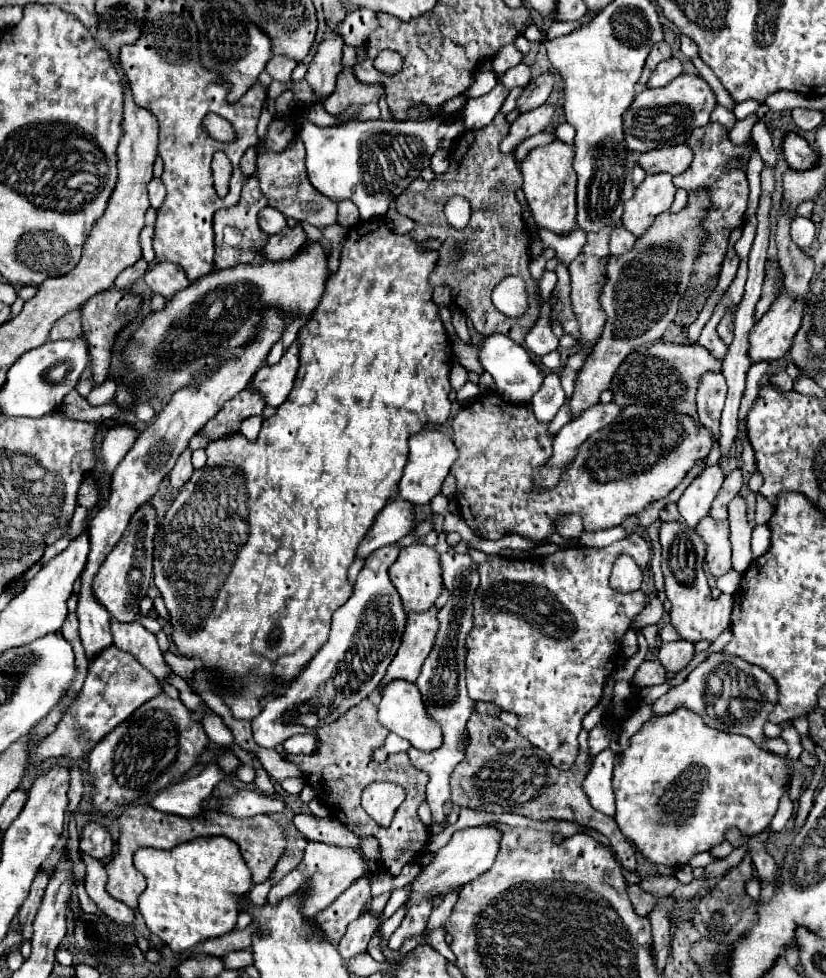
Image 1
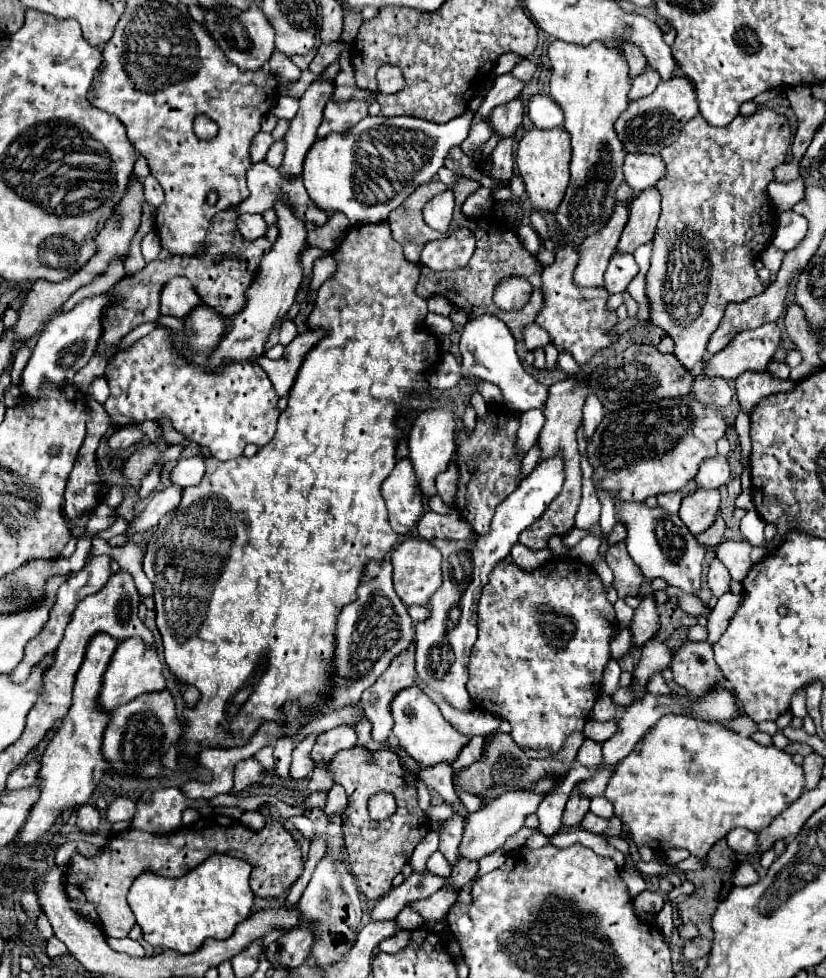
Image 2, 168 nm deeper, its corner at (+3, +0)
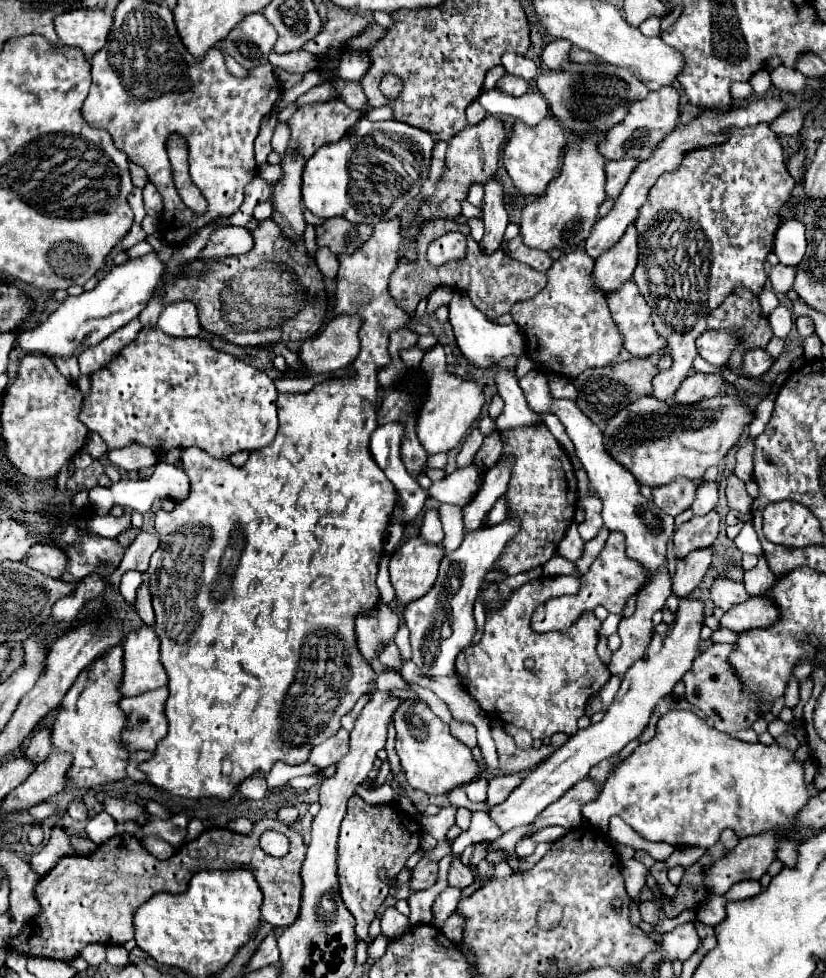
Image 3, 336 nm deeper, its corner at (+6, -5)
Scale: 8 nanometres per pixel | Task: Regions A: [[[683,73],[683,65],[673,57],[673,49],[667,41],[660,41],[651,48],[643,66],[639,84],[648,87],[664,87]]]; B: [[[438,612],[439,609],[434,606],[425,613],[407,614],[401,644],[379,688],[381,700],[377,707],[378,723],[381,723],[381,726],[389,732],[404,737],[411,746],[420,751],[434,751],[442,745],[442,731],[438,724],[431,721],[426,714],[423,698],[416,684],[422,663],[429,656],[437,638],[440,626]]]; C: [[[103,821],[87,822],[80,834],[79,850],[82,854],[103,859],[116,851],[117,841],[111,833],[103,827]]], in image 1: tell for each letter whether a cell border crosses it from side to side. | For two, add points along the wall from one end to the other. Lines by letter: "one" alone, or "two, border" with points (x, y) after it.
A: two, border (672, 56), (662, 60), (653, 69), (646, 82), (647, 85)
B: two, border (415, 682), (396, 678), (380, 686)
C: one

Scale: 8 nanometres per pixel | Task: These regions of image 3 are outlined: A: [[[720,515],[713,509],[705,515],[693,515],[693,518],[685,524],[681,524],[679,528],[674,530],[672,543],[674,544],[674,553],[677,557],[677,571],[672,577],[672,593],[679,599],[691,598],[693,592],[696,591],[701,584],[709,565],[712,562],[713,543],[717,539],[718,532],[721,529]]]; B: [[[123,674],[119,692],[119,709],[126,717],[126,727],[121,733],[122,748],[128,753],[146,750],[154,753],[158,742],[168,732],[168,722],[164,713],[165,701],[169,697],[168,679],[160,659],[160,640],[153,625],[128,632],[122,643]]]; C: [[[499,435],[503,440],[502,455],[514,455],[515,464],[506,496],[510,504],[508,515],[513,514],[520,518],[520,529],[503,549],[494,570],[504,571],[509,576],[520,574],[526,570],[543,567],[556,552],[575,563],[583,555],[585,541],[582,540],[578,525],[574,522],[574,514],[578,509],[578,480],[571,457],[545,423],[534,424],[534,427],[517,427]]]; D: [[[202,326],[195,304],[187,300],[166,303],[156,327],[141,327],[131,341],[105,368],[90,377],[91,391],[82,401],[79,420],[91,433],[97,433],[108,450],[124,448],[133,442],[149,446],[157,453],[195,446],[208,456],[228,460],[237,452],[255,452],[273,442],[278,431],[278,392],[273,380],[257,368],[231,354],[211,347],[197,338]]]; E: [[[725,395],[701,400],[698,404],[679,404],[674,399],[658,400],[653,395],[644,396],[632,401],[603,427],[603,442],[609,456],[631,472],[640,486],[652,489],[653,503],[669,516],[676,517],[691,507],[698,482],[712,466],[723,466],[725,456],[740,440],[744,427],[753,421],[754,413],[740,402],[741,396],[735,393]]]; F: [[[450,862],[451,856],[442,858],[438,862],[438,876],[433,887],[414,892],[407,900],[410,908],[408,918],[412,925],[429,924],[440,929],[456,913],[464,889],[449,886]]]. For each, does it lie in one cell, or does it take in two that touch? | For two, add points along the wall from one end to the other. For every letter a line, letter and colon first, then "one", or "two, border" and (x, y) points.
A: two, border (711, 547), (701, 547), (677, 558)
B: two, border (167, 687), (156, 687), (141, 694), (121, 697)
C: two, border (573, 522), (568, 526), (558, 543), (557, 551)
D: two, border (155, 327), (159, 327), (172, 336), (196, 337)
E: two, border (697, 482), (679, 476), (652, 489)
F: two, border (448, 885), (436, 897), (430, 907), (431, 924)

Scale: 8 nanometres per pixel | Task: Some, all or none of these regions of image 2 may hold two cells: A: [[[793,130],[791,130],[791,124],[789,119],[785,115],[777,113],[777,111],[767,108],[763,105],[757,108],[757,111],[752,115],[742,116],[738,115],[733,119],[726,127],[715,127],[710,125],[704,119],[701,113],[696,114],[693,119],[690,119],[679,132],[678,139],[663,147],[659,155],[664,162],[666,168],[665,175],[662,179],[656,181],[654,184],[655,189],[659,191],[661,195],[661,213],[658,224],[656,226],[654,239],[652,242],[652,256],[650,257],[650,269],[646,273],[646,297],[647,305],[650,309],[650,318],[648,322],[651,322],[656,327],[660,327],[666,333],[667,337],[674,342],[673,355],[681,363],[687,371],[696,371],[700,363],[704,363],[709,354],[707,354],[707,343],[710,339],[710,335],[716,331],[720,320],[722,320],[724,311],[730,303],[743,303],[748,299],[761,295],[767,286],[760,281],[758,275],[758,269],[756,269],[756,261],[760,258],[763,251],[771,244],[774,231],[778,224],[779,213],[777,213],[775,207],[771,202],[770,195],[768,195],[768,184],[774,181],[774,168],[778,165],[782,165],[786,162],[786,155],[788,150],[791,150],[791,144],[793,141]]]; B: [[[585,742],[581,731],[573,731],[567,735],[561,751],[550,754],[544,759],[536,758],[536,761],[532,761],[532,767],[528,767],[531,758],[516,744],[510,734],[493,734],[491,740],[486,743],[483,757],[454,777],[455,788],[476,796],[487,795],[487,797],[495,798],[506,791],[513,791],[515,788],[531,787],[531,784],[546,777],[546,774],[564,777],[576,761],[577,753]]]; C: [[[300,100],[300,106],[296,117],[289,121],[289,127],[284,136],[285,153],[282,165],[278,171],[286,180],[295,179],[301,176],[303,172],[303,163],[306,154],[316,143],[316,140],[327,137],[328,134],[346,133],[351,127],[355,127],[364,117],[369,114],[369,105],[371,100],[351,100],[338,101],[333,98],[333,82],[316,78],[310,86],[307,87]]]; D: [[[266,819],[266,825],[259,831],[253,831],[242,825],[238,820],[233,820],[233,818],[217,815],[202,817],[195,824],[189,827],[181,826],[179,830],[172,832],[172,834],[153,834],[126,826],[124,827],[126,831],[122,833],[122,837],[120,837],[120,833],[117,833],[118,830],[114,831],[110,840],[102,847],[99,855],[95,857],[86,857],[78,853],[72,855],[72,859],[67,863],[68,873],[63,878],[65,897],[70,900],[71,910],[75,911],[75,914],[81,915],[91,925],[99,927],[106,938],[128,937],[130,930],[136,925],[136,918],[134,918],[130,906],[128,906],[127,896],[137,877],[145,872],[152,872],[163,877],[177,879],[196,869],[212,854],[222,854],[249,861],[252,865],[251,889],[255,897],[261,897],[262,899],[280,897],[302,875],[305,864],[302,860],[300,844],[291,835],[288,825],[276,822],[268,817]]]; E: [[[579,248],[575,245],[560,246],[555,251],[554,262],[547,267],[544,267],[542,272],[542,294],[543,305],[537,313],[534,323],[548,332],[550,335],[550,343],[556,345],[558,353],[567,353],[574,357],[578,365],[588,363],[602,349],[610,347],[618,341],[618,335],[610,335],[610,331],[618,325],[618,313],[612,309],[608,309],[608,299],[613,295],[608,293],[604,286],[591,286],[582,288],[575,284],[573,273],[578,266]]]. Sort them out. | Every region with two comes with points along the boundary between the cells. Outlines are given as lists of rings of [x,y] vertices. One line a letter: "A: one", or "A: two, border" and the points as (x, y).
A: one
B: one
C: two, border (332, 98), (323, 108), (321, 123), (316, 129), (316, 136), (318, 138)
D: one
E: one

